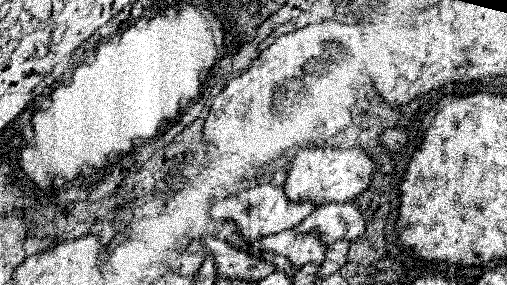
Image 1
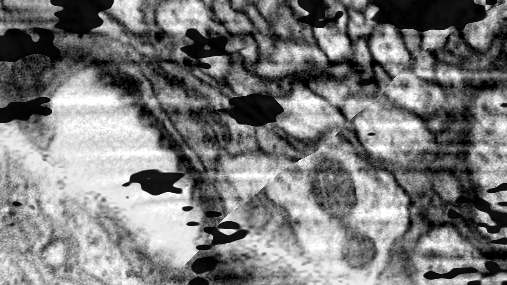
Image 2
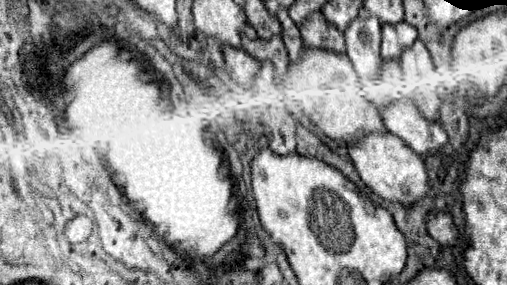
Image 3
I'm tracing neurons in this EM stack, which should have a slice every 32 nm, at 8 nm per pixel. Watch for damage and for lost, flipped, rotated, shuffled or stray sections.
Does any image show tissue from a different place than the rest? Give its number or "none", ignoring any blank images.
none

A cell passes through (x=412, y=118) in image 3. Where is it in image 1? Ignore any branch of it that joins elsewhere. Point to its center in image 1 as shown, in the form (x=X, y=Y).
(x=333, y=221)

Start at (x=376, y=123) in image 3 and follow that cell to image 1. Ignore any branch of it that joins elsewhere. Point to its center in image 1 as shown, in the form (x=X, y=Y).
(x=265, y=210)

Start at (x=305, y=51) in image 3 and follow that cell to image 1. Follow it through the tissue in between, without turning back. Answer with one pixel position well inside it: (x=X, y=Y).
(x=230, y=262)

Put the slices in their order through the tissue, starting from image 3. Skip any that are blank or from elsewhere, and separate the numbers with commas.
3, 2, 1

